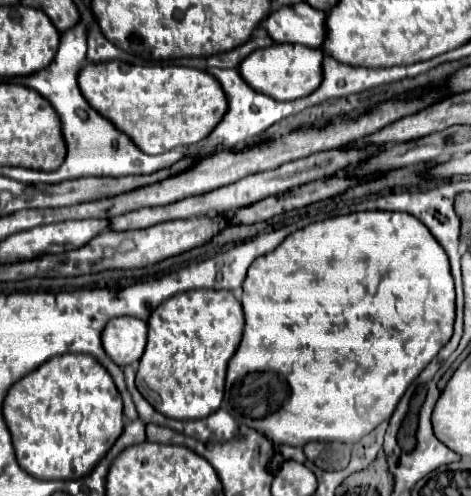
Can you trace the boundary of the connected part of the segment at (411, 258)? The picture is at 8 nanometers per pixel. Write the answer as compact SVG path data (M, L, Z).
M354 212L348 216L336 216L322 222L314 222L302 230L290 234L278 248L258 256L244 280L242 308L244 308L244 334L236 354L228 362L226 376L226 404L224 408L244 426L264 434L274 444L304 446L312 440L340 440L340 442L358 442L380 422L388 420L406 392L406 388L416 380L416 376L428 366L428 362L440 352L440 348L452 336L454 324L454 280L450 274L450 264L446 252L430 230L418 222L412 214L394 214L394 212Z

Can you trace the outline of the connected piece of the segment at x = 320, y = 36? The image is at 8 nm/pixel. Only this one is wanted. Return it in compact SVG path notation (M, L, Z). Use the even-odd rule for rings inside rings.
M298 2L290 6L280 6L278 10L270 12L266 22L262 22L260 26L274 42L320 48L326 36L324 20L326 14L306 2Z

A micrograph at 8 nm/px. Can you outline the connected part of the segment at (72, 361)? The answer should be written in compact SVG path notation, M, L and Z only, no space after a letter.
M90 354L50 358L18 380L2 404L18 464L40 480L78 480L98 464L124 430L122 398L106 368Z

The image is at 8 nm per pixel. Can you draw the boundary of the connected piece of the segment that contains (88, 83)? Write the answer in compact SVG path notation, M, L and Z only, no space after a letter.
M122 60L86 64L78 74L78 86L86 102L124 132L144 154L164 154L178 146L198 144L214 130L228 108L228 100L214 76L204 70L182 66L128 66Z

